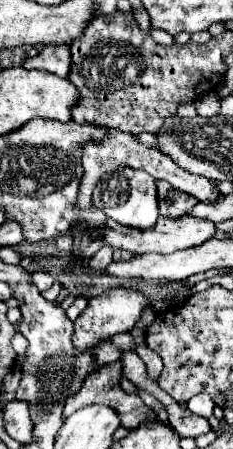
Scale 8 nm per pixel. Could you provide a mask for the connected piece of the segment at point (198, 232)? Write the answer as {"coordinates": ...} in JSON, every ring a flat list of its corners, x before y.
{"coordinates":[[185,215,181,219,159,217,157,223,149,229,131,229,131,227,119,225,117,221,107,219,107,227,103,231,103,241,113,245,113,247,131,251,131,253,163,253,163,255,167,255,167,253,175,253,181,249,201,245,203,241,211,239,213,235,215,235,215,223,213,221,203,221,203,219,197,219,191,215]]}

